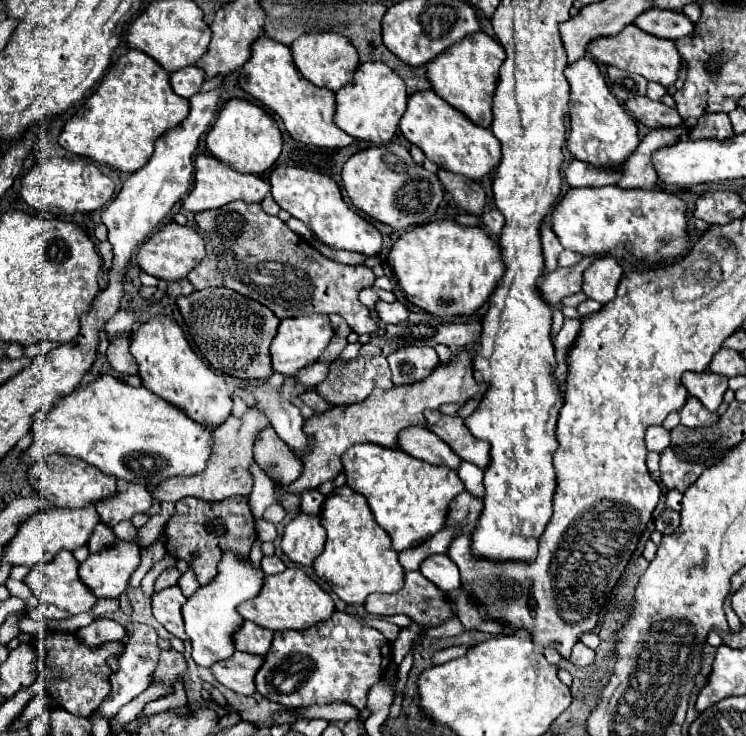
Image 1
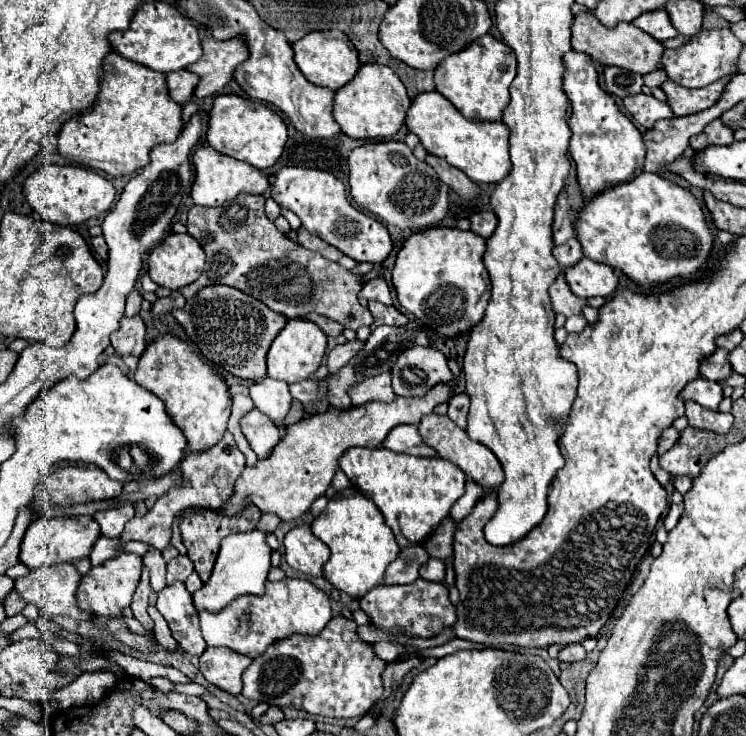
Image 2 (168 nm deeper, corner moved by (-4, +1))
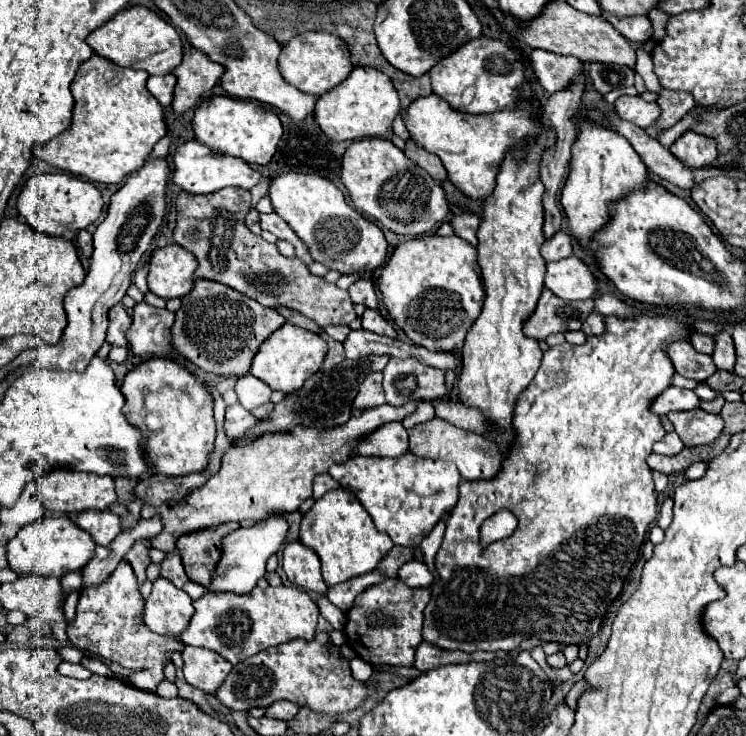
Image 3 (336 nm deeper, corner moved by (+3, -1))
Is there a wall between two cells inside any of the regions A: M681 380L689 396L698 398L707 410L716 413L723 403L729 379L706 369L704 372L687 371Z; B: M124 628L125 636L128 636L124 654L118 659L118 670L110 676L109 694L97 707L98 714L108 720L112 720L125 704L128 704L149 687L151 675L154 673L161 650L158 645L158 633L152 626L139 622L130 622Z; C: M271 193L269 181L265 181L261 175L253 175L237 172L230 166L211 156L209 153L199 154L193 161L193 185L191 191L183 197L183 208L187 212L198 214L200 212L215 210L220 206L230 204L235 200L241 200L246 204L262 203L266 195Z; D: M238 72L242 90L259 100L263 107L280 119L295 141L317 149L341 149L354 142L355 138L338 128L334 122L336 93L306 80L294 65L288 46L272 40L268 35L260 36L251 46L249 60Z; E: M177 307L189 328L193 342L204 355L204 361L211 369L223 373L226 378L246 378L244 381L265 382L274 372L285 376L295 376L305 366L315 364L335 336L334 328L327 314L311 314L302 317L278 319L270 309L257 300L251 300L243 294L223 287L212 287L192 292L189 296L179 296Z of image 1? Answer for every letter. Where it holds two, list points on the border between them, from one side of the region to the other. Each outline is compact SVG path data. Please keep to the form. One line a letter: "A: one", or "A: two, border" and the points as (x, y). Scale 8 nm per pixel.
A: one
B: one
C: one
D: one
E: two, border (281, 319), (269, 346), (271, 365), (275, 371)

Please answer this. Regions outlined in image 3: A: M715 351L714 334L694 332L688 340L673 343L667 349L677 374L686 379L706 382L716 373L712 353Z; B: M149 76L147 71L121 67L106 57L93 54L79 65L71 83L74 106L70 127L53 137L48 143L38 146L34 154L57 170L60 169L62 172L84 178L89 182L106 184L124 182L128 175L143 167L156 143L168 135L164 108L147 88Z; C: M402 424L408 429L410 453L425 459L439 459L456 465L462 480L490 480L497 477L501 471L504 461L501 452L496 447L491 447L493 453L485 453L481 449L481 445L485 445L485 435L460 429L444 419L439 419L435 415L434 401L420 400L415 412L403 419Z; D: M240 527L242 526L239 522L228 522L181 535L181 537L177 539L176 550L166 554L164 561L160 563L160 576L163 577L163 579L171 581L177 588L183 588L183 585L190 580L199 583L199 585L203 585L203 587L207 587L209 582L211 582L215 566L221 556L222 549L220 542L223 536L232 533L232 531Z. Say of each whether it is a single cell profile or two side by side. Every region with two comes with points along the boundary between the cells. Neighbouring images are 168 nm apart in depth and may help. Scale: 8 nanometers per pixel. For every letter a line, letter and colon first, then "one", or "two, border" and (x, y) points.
A: two, border (688, 339), (697, 350), (711, 355)
B: one
C: two, border (436, 416), (429, 420), (418, 422), (408, 430)
D: two, border (176, 549), (184, 568), (184, 573), (189, 580)

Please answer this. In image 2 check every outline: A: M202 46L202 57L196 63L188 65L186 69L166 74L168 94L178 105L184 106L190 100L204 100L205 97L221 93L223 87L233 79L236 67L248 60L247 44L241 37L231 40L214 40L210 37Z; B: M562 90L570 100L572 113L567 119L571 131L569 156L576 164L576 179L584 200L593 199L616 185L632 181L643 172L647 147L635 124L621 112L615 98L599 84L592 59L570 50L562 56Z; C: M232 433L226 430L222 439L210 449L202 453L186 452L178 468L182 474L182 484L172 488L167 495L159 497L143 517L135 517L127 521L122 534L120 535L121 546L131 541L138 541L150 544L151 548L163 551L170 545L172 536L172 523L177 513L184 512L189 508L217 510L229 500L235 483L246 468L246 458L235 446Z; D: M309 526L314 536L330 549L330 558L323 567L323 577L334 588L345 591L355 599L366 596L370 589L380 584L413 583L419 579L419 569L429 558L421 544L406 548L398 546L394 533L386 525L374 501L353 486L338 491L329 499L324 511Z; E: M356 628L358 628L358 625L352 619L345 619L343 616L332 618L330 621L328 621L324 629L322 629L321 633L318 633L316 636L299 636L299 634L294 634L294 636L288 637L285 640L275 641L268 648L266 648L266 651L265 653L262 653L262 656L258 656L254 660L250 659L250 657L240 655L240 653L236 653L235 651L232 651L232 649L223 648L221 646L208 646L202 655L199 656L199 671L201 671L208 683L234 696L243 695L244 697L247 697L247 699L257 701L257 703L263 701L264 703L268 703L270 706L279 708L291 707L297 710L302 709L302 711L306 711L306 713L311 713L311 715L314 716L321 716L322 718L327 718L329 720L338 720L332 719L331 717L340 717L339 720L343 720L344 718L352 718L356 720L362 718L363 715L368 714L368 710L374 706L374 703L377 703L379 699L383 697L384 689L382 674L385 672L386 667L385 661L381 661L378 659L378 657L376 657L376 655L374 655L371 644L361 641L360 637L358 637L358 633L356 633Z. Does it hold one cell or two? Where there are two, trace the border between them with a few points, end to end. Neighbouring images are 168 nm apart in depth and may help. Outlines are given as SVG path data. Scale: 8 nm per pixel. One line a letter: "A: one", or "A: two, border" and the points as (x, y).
A: two, border (185, 69), (193, 72), (199, 78), (192, 91), (194, 98)
B: one
C: one
D: two, border (401, 548), (395, 559), (385, 569), (381, 580), (382, 583)
E: two, border (253, 660), (241, 673), (241, 694)

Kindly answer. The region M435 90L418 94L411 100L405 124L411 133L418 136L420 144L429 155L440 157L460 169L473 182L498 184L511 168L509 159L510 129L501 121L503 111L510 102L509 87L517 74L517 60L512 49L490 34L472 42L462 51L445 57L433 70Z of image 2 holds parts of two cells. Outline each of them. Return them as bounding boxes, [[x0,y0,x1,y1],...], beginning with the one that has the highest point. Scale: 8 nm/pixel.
[[433,34,517,121],[405,90,511,184]]

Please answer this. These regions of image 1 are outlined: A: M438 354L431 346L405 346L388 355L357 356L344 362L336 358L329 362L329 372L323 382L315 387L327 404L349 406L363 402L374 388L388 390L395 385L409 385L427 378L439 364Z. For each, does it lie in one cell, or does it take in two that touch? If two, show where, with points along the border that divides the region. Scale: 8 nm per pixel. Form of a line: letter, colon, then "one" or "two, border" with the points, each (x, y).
A: two, border (387, 357), (391, 380), (395, 384)

